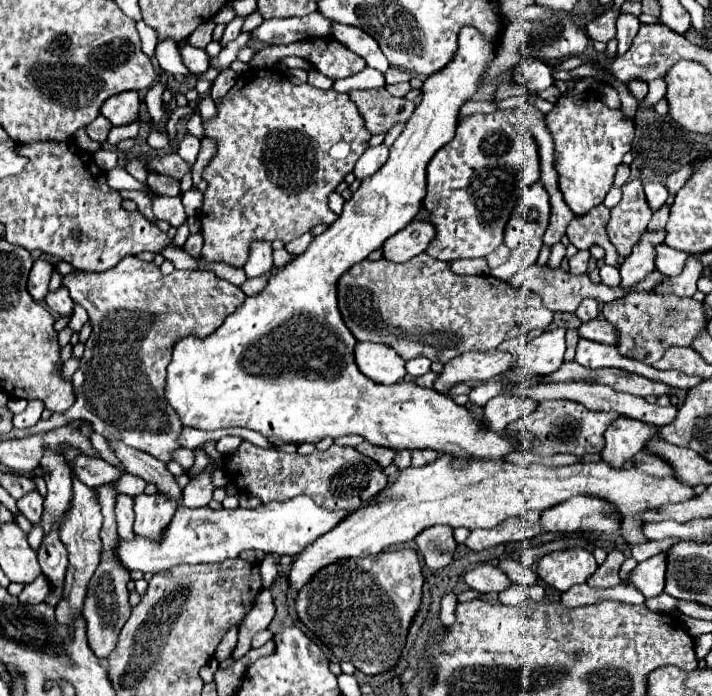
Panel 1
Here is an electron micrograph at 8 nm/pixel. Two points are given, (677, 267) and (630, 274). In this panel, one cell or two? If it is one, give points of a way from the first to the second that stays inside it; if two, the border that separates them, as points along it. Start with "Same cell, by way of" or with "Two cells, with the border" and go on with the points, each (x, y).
Two cells, with the border (656, 269), (655, 248), (664, 243)

